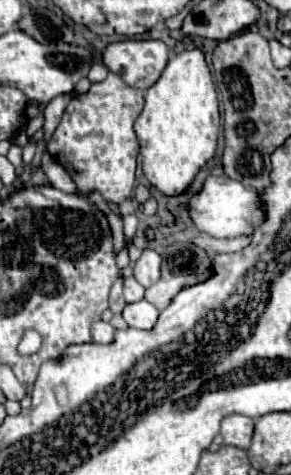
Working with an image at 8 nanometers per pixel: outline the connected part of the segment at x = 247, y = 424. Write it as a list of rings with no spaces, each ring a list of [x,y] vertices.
[[[230,414],[222,420],[220,434],[224,438],[224,444],[248,450],[254,434],[254,420],[242,414]]]

